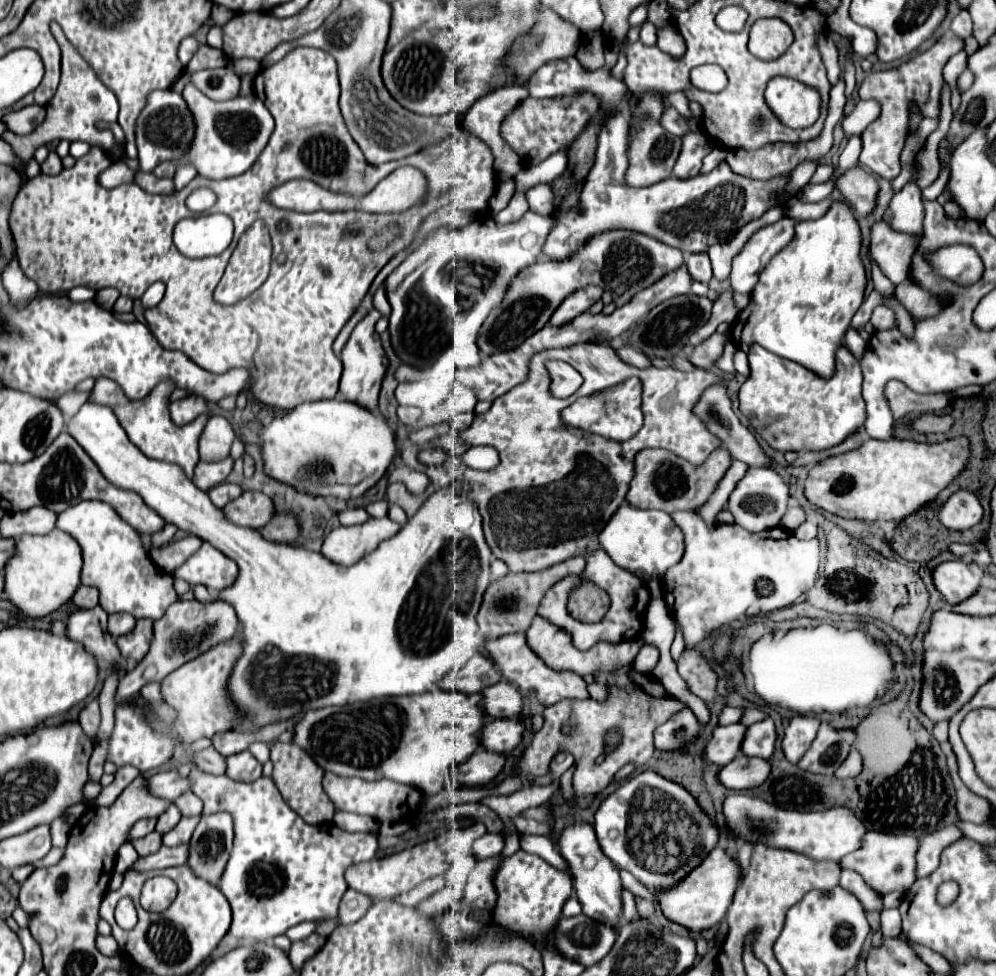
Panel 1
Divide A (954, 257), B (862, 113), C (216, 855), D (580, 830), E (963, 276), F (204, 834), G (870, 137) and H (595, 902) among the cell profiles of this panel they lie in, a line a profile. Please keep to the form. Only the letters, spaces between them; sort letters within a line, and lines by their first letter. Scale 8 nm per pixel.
A E
B
C F
D H
G

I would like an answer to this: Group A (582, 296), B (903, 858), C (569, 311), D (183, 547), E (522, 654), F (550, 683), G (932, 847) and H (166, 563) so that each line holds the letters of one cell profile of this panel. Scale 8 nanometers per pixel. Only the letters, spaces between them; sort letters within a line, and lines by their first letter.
A C
B
D H
E F
G

